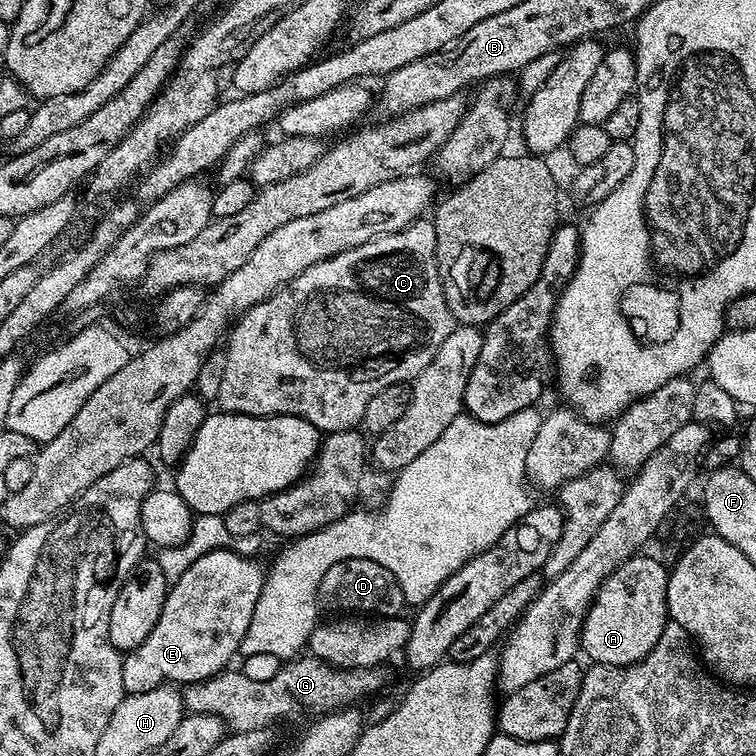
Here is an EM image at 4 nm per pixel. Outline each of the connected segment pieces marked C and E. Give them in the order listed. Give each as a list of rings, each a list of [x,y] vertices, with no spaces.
[[[421,218],[394,234],[386,234],[362,246],[354,246],[350,250],[339,252],[337,256],[331,256],[310,266],[310,270],[302,270],[298,278],[278,289],[273,296],[243,312],[231,325],[226,336],[228,348],[223,349],[225,370],[214,400],[222,412],[237,412],[247,416],[297,416],[310,422],[322,434],[353,430],[363,421],[366,405],[370,403],[370,398],[374,398],[374,394],[378,394],[378,390],[386,390],[386,386],[391,384],[407,385],[415,380],[418,374],[422,374],[426,366],[430,366],[430,358],[438,354],[438,346],[446,342],[453,327],[454,321],[446,306],[440,271],[436,265],[436,226],[431,219]]]
[[[231,547],[215,548],[213,552],[202,554],[202,558],[198,558],[198,562],[194,562],[190,570],[182,574],[182,578],[171,581],[162,614],[158,617],[158,626],[150,630],[142,646],[122,659],[122,686],[125,693],[142,694],[163,684],[197,684],[199,680],[219,676],[231,665],[228,663],[232,655],[240,652],[240,643],[246,638],[246,630],[250,630],[250,618],[254,618],[254,606],[258,602],[258,594],[262,592],[266,575],[265,565],[232,551]]]

